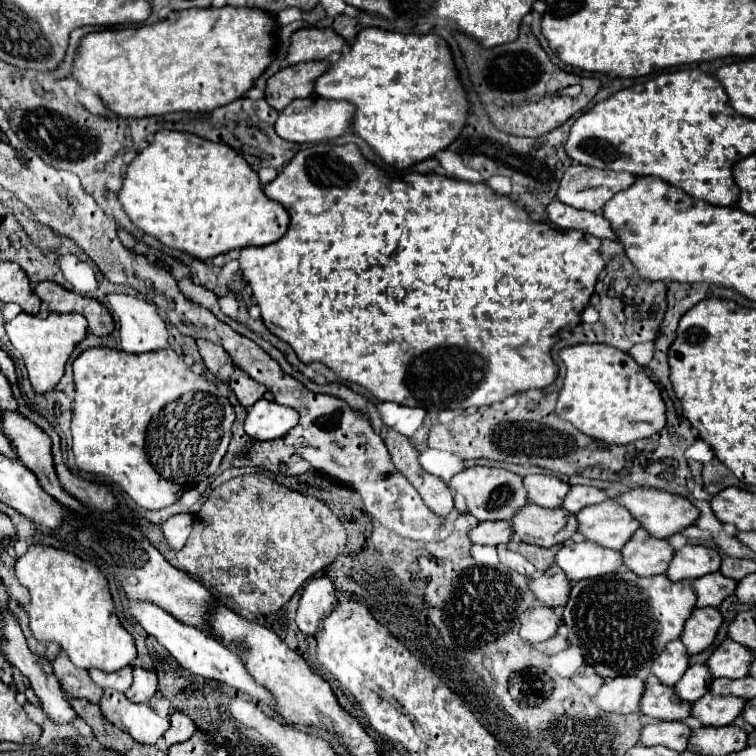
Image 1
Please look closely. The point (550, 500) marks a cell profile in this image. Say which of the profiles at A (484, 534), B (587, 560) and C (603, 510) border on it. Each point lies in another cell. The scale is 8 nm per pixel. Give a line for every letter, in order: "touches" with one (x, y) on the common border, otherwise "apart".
A: apart
B: apart
C: apart

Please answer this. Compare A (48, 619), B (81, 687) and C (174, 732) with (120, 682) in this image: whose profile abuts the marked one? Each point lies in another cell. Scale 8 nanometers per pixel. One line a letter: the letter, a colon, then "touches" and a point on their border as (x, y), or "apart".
A: touches (110, 672)
B: touches (94, 682)
C: apart

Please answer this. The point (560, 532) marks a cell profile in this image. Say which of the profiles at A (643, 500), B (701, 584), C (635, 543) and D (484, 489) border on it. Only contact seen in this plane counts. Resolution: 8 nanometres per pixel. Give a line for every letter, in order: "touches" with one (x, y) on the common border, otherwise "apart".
A: apart
B: apart
C: apart
D: touches (516, 510)

